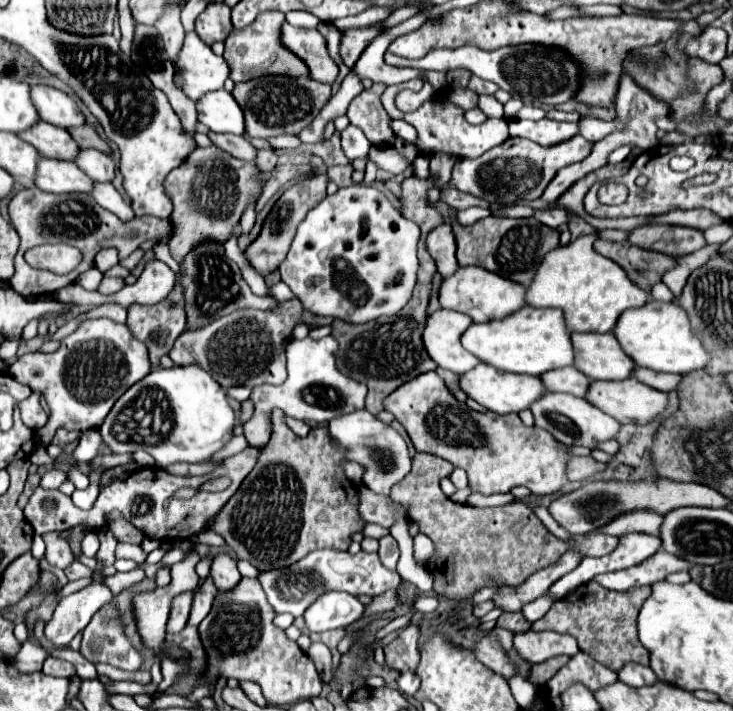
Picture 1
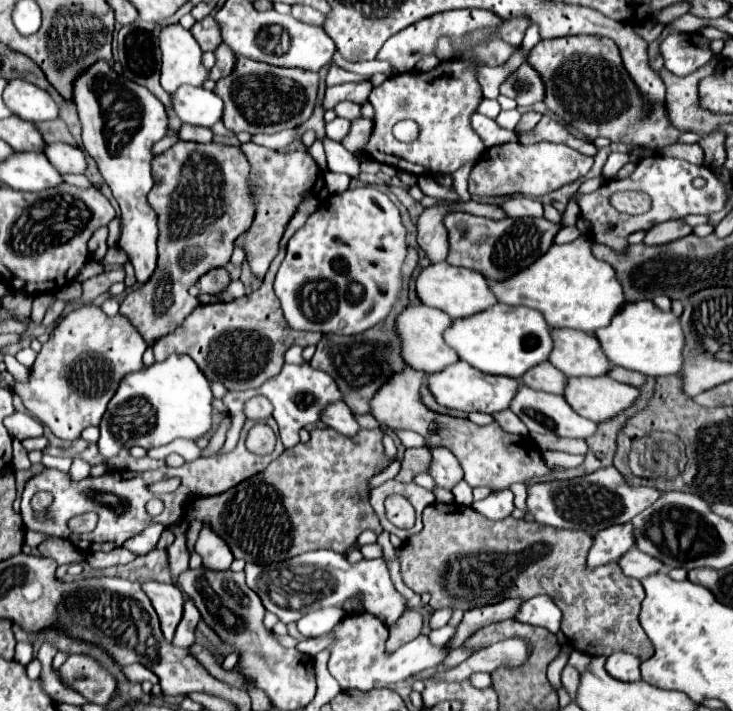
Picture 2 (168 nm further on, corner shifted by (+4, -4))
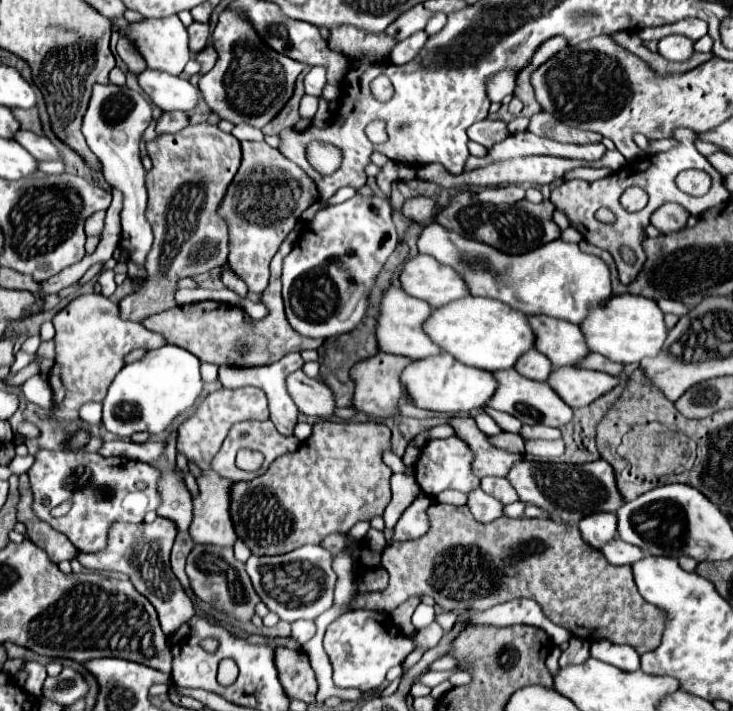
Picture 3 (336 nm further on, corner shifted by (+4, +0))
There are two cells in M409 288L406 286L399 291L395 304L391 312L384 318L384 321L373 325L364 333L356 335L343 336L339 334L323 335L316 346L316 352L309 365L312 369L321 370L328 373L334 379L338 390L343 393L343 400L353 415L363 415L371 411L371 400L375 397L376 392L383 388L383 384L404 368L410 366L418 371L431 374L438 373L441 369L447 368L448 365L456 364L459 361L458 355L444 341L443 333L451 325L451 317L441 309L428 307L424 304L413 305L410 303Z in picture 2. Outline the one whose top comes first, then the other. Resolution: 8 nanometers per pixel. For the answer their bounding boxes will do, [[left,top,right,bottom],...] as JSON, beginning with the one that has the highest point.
[[309,288,410,415],[395,304,459,374]]

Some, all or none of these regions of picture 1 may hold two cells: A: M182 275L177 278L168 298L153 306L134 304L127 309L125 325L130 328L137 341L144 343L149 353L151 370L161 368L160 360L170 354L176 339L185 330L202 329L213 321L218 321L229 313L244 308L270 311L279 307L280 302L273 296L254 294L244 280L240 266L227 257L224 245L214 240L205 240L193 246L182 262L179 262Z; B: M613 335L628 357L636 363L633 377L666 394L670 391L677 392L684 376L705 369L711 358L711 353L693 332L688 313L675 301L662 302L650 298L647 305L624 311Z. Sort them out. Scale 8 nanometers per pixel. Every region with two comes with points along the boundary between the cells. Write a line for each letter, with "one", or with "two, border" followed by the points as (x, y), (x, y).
A: two, border (177, 284), (182, 289), (186, 329)
B: two, border (636, 366), (652, 368), (661, 372), (674, 372), (683, 376)

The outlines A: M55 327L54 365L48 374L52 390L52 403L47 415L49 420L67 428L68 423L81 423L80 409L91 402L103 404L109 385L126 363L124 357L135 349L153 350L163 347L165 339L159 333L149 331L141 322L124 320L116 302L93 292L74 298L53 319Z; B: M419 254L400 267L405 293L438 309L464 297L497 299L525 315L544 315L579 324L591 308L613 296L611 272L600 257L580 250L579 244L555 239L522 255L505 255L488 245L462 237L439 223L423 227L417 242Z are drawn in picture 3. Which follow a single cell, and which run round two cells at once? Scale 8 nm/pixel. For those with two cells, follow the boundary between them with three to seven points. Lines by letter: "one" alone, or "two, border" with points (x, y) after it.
A: one
B: two, border (419, 254), (425, 253), (433, 256), (443, 264), (451, 266), (466, 281), (471, 295)

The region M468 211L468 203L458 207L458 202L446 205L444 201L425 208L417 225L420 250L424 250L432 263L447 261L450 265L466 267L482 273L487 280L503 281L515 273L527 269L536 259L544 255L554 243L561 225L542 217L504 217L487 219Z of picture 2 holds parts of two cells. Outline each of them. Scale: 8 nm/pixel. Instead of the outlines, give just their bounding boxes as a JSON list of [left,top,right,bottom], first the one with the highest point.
[[417,201,468,263],[444,212,561,281]]

